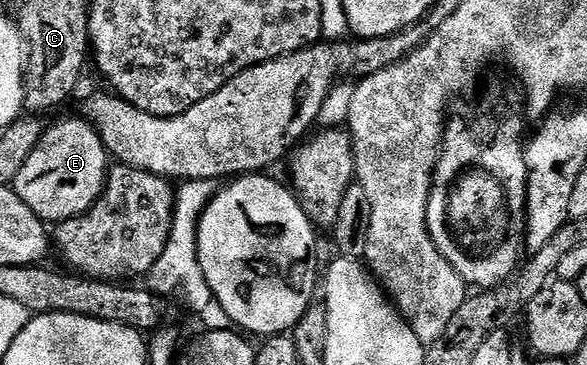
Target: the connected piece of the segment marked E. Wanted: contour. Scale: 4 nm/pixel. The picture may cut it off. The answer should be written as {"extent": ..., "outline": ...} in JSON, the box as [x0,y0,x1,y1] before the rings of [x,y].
{"extent":[16,119,110,222],"outline":[[[79,119],[64,120],[53,128],[51,125],[16,176],[16,193],[45,222],[69,220],[88,212],[106,187],[110,171],[108,149],[87,119]]]}

